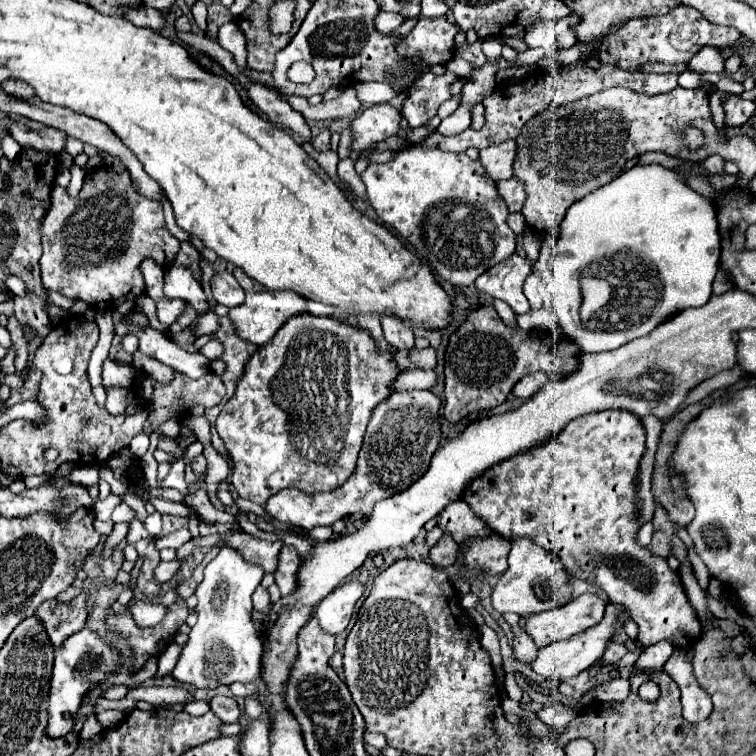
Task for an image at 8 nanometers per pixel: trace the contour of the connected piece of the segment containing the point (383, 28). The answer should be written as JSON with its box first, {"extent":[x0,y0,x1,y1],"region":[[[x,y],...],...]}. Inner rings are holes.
{"extent":[374,12,404,34],"region":[[[378,12],[378,18],[374,20],[374,28],[380,30],[382,34],[388,34],[392,30],[396,30],[400,24],[404,22],[404,18],[400,14],[390,14],[390,12]]]}

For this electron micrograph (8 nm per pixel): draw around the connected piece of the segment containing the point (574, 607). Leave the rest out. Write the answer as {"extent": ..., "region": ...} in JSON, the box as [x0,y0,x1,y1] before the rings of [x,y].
{"extent":[524,594,604,648],"region":[[[582,594],[566,606],[532,614],[524,624],[524,630],[536,646],[542,648],[592,628],[602,620],[604,608],[604,600],[596,594]]]}

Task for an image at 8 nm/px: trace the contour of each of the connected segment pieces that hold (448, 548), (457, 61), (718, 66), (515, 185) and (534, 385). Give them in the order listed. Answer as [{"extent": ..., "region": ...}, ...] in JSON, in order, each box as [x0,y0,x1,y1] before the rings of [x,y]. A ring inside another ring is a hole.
[{"extent":[430,534,460,566],"region":[[[442,534],[442,538],[436,542],[436,546],[430,550],[430,558],[436,566],[452,566],[458,558],[458,552],[460,552],[460,546],[448,536],[448,534]]]},{"extent":[446,56,472,78],"region":[[[454,56],[454,58],[450,60],[450,64],[446,66],[446,70],[448,70],[448,72],[452,72],[452,74],[456,74],[458,78],[466,78],[466,76],[472,72],[470,64],[468,64],[468,62],[464,62],[464,60],[462,60],[462,58],[458,58],[458,56]]]},{"extent":[690,48,724,74],"region":[[[702,48],[692,60],[690,66],[694,72],[714,72],[714,74],[722,74],[724,72],[724,58],[720,56],[720,52],[716,48]]]},{"extent":[496,178,526,212],"region":[[[508,178],[508,180],[500,180],[496,184],[496,190],[500,192],[500,198],[506,202],[510,212],[520,212],[526,200],[526,192],[524,192],[524,184],[516,178]]]},{"extent":[512,372,550,398],"region":[[[536,372],[536,374],[528,374],[528,376],[524,376],[518,384],[516,384],[516,388],[512,390],[512,396],[516,396],[516,398],[530,398],[542,384],[546,384],[550,380],[550,374],[546,374],[546,372]]]}]

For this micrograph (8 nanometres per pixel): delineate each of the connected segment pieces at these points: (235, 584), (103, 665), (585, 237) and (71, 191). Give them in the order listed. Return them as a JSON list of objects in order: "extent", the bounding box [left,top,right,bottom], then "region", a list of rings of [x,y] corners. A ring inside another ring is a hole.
[{"extent":[170,548,264,690],"region":[[[222,548],[220,554],[204,568],[204,582],[202,582],[202,584],[198,586],[198,590],[196,590],[196,596],[198,596],[198,622],[192,626],[192,630],[190,630],[190,634],[188,634],[188,640],[186,640],[186,644],[182,646],[182,652],[180,652],[180,656],[178,656],[178,662],[176,662],[174,670],[170,672],[170,676],[172,676],[176,682],[188,684],[188,686],[192,686],[192,688],[196,688],[196,690],[202,690],[202,688],[214,688],[214,684],[218,684],[218,686],[230,686],[232,682],[256,682],[256,680],[258,680],[260,670],[262,670],[262,664],[260,664],[260,658],[262,658],[262,634],[258,632],[258,628],[256,628],[256,626],[252,624],[252,620],[250,620],[250,616],[252,616],[252,600],[250,600],[250,596],[252,596],[252,592],[258,588],[262,576],[264,576],[264,570],[262,570],[262,568],[256,568],[256,564],[246,562],[246,560],[244,560],[236,550],[232,550],[232,548]]]},{"extent":[48,628,118,738],"region":[[[82,628],[80,632],[72,634],[64,644],[54,652],[54,668],[52,668],[52,680],[50,680],[50,700],[48,700],[48,736],[62,738],[72,730],[72,718],[66,718],[66,712],[70,716],[76,714],[80,708],[80,702],[84,694],[100,680],[106,680],[108,676],[116,674],[118,668],[118,652],[106,646],[98,634],[94,634],[88,628]]]},{"extent":[548,164,720,340],"region":[[[636,164],[610,184],[590,192],[572,208],[568,208],[560,224],[558,252],[552,262],[552,282],[548,284],[550,300],[562,331],[570,338],[582,336],[590,340],[610,340],[612,332],[630,332],[630,340],[650,334],[658,324],[676,316],[678,312],[704,306],[712,296],[712,282],[720,268],[720,234],[714,200],[694,192],[682,174],[666,170],[660,164]],[[580,272],[608,280],[612,286],[612,300],[598,310],[590,322],[580,320]]]},{"extent":[67,163,86,198],"region":[[[75,163],[71,166],[69,171],[71,174],[71,181],[67,187],[67,191],[70,197],[76,198],[82,188],[86,172]]]}]

